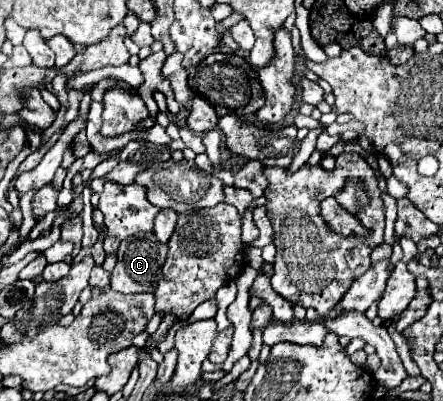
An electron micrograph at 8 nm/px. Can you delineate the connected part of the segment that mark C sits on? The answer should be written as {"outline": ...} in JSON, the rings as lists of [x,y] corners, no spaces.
{"outline":[[[154,233],[126,237],[126,241],[122,241],[120,249],[118,249],[118,263],[112,271],[110,287],[124,295],[154,293],[154,285],[162,279],[162,265],[166,261],[166,251],[168,251],[168,247],[160,245]]]}

